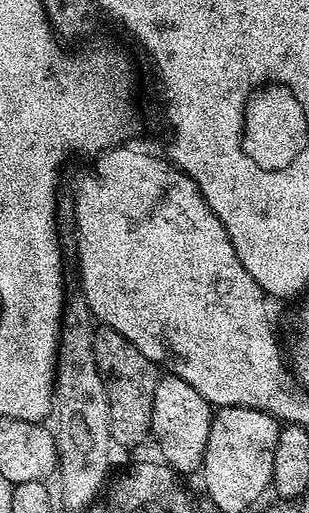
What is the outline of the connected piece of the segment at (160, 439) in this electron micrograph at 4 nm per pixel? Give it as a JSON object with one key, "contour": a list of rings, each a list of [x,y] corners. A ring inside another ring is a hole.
{"contour":[[[170,374],[164,375],[153,394],[153,418],[151,419],[151,436],[153,444],[159,447],[162,459],[176,473],[194,474],[203,466],[205,450],[209,442],[211,429],[212,405],[208,404],[189,382]]]}

